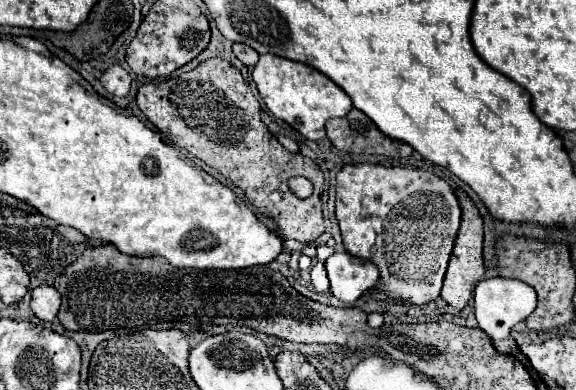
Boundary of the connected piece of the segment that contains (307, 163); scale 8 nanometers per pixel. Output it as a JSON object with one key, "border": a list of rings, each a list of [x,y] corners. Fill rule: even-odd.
{"border":[[[212,58],[202,64],[198,64],[194,70],[180,74],[176,78],[166,78],[162,82],[150,82],[140,86],[138,90],[138,108],[142,114],[178,148],[188,150],[192,156],[206,162],[210,168],[220,172],[224,178],[232,180],[234,186],[238,186],[250,204],[258,208],[264,216],[272,218],[280,230],[276,230],[282,238],[292,238],[302,244],[312,244],[324,234],[324,216],[322,216],[322,188],[324,188],[324,174],[318,164],[314,164],[310,158],[302,154],[288,152],[268,130],[268,126],[260,118],[260,102],[254,98],[250,86],[246,84],[244,76],[238,68],[234,68],[228,60]],[[292,176],[304,176],[314,184],[312,196],[306,200],[296,198],[292,190],[288,188],[286,180]]]}

